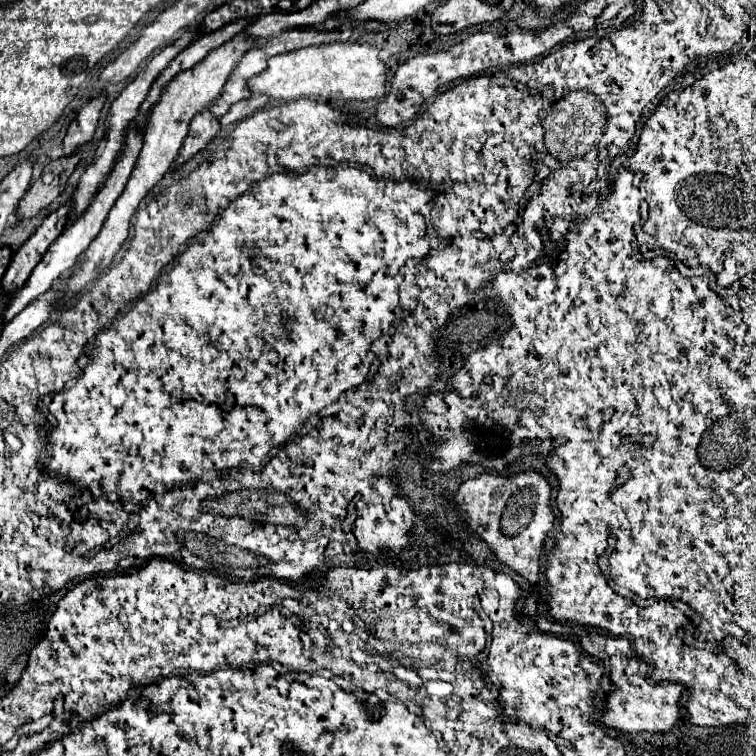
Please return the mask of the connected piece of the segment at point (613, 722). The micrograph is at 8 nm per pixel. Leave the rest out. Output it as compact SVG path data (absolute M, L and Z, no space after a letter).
M640 665L640 673L636 675L636 685L632 685L630 691L614 691L606 703L608 703L608 711L602 717L602 723L620 731L628 731L628 733L638 733L638 731L668 731L674 727L674 723L680 717L680 695L684 691L684 687L680 683L656 683L652 679L648 679L646 675L646 665Z

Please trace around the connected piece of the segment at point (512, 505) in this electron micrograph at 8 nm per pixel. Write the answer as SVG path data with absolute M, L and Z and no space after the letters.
M530 469L510 477L482 473L464 481L454 499L462 511L462 519L490 545L498 559L524 575L530 583L536 583L540 579L542 547L554 525L550 495L552 487L548 479Z

